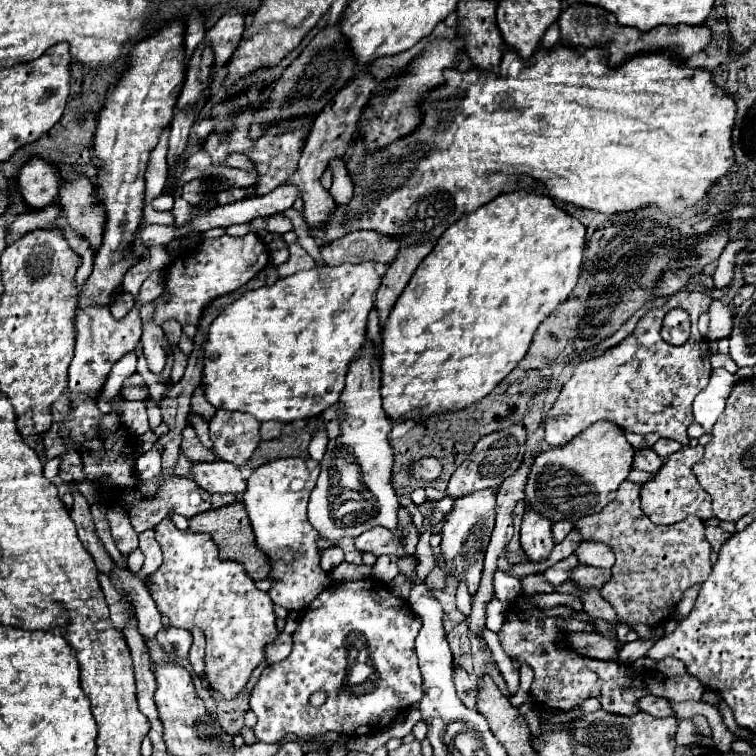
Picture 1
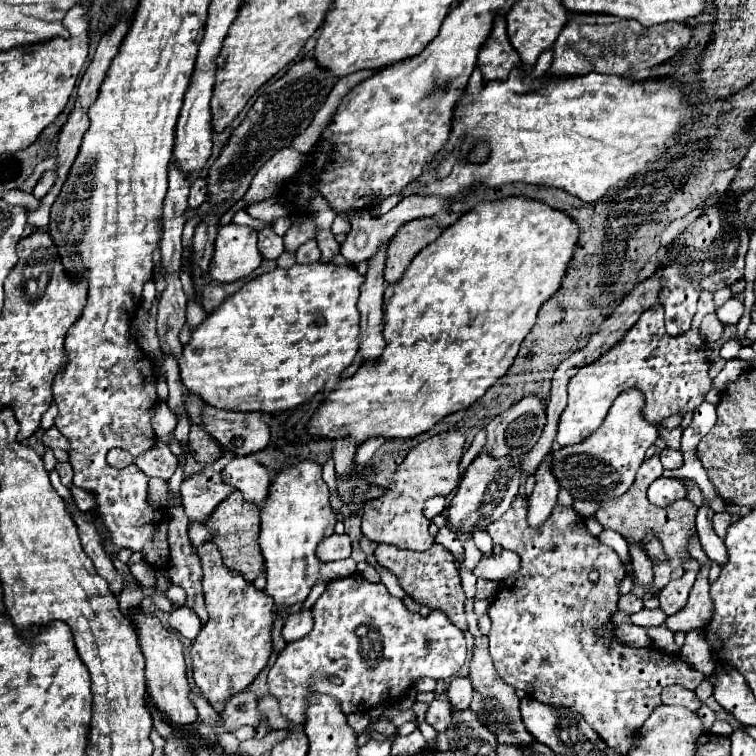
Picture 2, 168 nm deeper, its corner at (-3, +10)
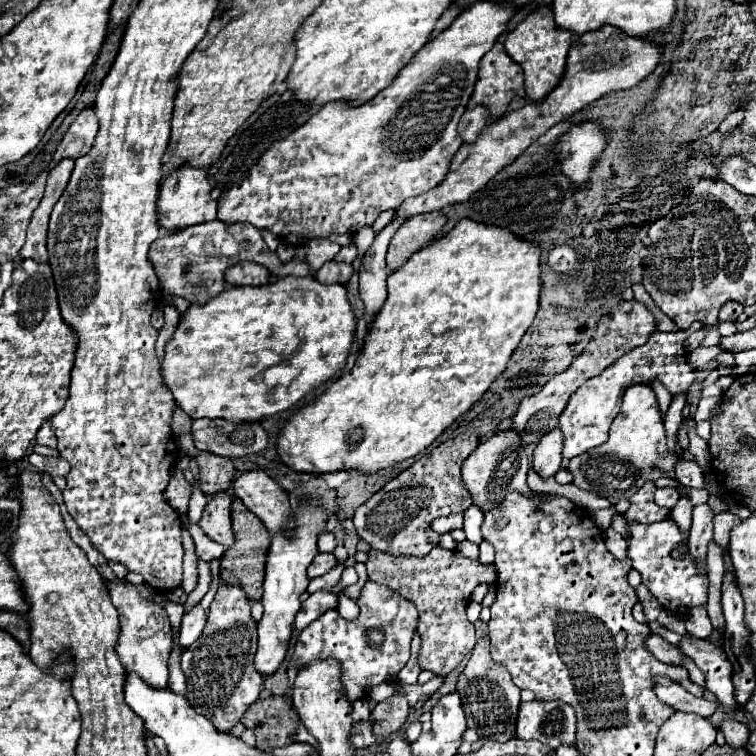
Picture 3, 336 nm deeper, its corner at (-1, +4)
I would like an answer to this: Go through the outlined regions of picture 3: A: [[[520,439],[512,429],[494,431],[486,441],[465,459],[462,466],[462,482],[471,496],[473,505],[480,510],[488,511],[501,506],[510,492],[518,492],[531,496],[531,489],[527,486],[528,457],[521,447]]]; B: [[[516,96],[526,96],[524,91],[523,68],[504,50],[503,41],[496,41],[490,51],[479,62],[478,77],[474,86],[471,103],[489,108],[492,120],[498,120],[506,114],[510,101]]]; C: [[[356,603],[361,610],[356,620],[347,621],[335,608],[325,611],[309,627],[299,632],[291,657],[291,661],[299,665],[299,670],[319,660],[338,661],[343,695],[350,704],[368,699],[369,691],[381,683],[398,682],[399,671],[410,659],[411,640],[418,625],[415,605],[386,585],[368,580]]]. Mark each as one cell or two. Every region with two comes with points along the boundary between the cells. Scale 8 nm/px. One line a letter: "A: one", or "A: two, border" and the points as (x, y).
A: one
B: one
C: one

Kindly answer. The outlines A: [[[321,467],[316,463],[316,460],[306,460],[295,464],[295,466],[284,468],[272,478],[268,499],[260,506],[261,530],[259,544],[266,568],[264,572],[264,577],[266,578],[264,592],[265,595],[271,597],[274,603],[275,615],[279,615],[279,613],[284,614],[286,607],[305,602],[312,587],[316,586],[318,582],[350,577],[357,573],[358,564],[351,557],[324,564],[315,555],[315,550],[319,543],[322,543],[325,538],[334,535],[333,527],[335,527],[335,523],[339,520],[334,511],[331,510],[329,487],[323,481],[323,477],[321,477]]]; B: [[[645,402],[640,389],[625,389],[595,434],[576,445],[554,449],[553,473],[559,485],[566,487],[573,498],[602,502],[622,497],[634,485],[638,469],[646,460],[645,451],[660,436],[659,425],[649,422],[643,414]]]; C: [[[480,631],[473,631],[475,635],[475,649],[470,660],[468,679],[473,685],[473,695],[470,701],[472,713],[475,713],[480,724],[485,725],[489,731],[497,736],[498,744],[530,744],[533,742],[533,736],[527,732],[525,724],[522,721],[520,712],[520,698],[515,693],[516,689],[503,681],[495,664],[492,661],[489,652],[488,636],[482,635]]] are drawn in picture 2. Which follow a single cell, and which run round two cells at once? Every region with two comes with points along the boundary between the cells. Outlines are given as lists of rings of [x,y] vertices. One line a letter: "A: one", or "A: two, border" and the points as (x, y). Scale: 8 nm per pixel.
A: one
B: one
C: one

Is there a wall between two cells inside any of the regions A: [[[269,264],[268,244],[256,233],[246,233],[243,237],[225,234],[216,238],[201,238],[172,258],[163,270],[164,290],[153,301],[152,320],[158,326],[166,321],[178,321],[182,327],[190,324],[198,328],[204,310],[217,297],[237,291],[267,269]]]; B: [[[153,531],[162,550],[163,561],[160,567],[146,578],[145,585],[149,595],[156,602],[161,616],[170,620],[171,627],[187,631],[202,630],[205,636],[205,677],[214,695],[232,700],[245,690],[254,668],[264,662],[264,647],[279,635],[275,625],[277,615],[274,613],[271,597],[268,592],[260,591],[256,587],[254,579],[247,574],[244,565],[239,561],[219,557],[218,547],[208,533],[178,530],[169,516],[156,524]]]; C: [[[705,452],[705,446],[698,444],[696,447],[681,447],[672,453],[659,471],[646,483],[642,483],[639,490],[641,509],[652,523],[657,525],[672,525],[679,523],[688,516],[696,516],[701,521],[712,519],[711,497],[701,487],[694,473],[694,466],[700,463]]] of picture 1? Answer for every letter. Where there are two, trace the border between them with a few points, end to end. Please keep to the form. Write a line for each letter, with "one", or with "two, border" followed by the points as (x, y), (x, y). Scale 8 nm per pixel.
A: one
B: one
C: one

